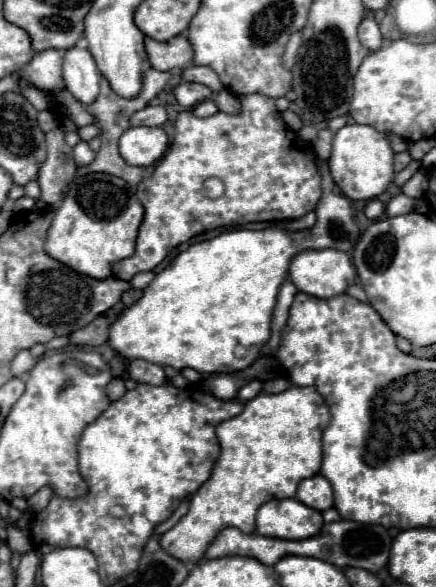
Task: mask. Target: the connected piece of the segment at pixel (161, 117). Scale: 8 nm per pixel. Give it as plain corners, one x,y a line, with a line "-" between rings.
147,106
131,116
131,126
163,126
167,112
163,106

